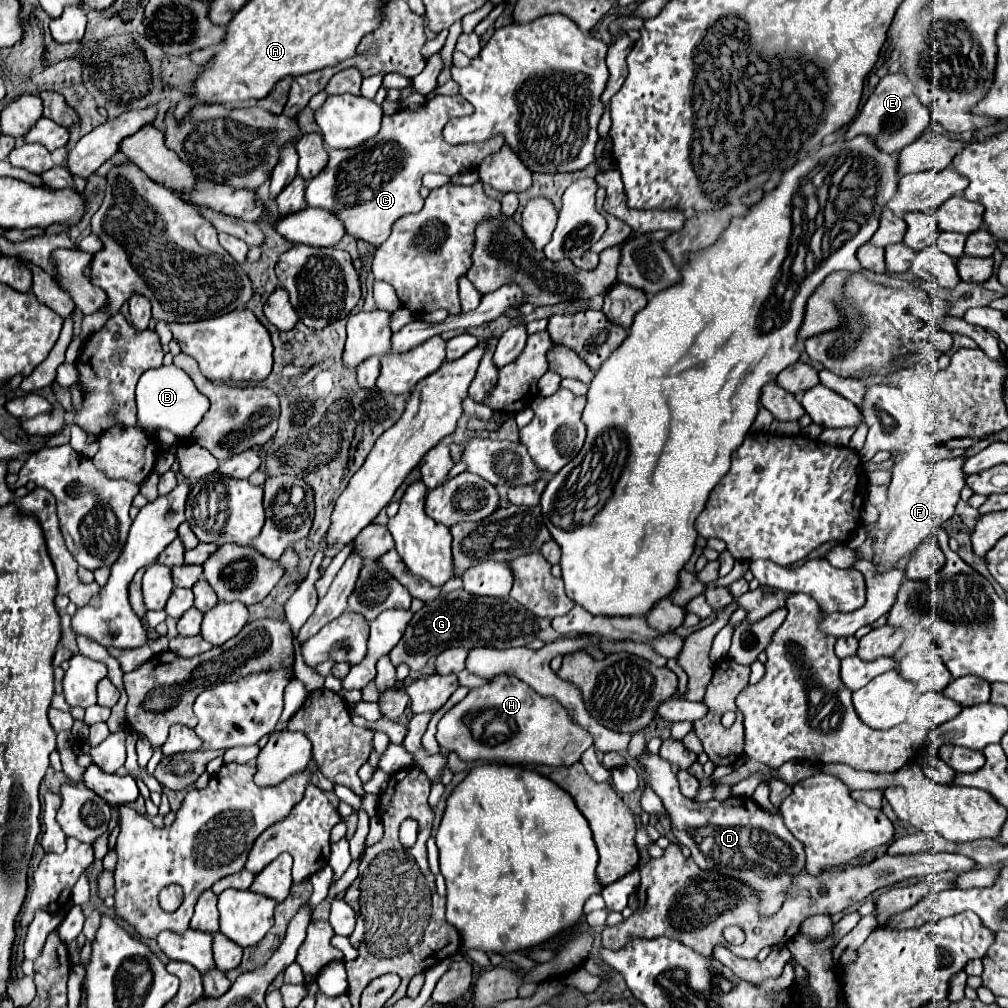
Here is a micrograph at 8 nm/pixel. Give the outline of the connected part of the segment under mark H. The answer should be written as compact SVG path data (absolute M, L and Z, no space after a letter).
M498 674L488 684L472 688L462 702L440 718L436 740L466 762L500 760L546 766L570 766L592 746L590 734L570 722L554 698L542 698L512 674Z

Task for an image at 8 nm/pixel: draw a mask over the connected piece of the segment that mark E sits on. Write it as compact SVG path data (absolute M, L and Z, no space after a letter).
M898 72L898 74L888 74L878 82L874 92L866 100L866 104L862 106L860 114L850 124L846 138L854 138L858 134L864 134L864 136L872 138L872 142L876 144L876 148L880 152L892 154L892 152L900 152L904 146L914 142L928 128L930 122L932 122L930 108L924 106L916 98L912 82L908 82L902 76L902 72Z

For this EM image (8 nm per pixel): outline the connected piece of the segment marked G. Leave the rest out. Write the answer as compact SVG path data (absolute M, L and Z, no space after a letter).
M454 590L442 598L436 598L434 602L426 604L422 610L418 610L414 614L414 618L410 620L410 626L406 628L404 636L400 638L400 642L394 646L394 650L390 650L390 662L394 666L400 664L408 664L410 670L422 670L424 664L432 658L438 656L442 650L446 648L454 648L454 646L462 646L462 648L478 648L478 646L486 646L486 648L514 648L514 646L528 646L532 640L544 640L554 642L556 638L560 638L558 632L552 630L550 620L548 618L534 618L534 614L530 614L524 606L520 606L518 602L514 602L514 598L504 596L504 598L488 598L488 596L472 596L466 590Z

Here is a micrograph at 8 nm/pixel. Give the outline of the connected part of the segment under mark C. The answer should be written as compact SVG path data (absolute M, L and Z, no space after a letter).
M436 94L432 100L426 100L416 112L398 110L392 116L384 116L380 134L370 142L354 150L330 150L326 168L306 186L308 206L324 208L336 214L344 222L350 236L372 246L380 246L390 236L392 224L398 218L422 210L424 202L420 196L420 186L426 172L452 176L458 172L476 170L482 158L488 158L502 148L502 136L490 138L490 142L468 146L448 146L444 142L444 124L454 116L468 116L472 112L474 108L460 94Z

